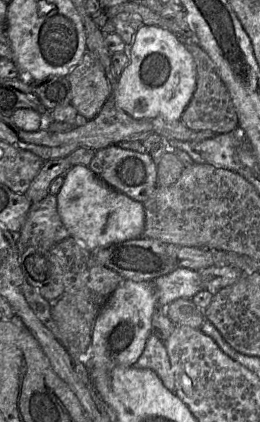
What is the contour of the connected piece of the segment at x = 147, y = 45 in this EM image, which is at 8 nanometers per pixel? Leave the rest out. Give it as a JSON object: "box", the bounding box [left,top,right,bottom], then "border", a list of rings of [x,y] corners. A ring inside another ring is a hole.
{"box":[113,25,196,122],"border":[[[143,25],[128,48],[129,63],[118,78],[113,95],[116,105],[135,119],[161,118],[167,122],[180,121],[196,89],[196,64],[186,44],[173,32],[154,25]]]}

